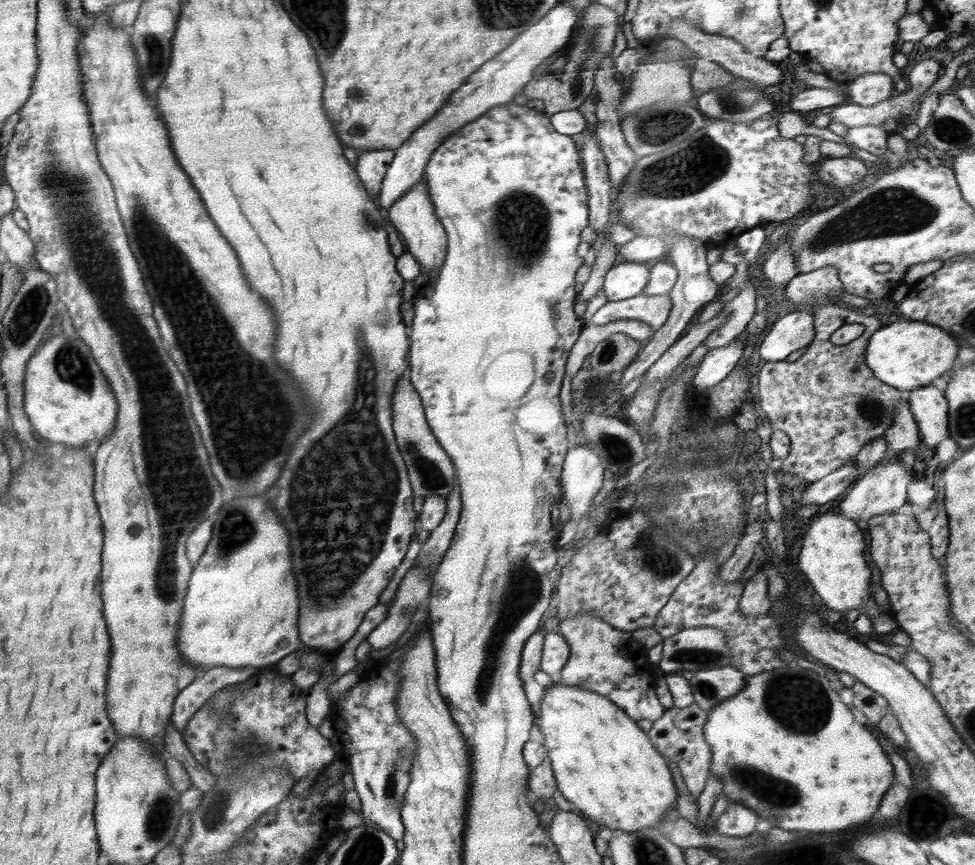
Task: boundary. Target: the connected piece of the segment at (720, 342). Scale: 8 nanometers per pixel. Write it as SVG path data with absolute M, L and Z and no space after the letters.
M736 246L731 249L724 249L721 255L724 262L735 265L736 271L732 278L728 279L728 286L733 287L734 298L723 306L722 313L726 313L726 322L718 326L714 332L710 332L701 344L707 350L716 347L724 347L734 339L744 335L748 322L755 315L757 286L751 282L748 275L748 264L744 262L742 254Z

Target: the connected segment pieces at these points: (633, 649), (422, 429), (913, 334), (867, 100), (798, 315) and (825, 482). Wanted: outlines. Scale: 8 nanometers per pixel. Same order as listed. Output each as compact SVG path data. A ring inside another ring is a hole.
M586 612L570 620L561 620L558 630L568 641L571 651L563 670L556 677L557 682L596 692L622 708L634 700L634 714L628 716L635 721L646 718L654 722L666 712L656 696L654 675L657 666L648 664L648 649L633 639L630 633L614 629L598 616ZM632 690L638 698L630 696Z
M400 376L392 394L392 428L398 450L406 465L413 497L440 496L447 498L457 486L452 459L446 454L437 436L428 425L421 396L414 390L408 376Z
M904 320L874 332L866 346L864 361L878 380L905 394L916 388L928 386L942 374L946 377L948 370L954 366L956 356L958 344L944 330L924 322Z
M878 72L860 76L856 81L847 84L847 91L850 102L872 106L890 99L895 88L890 76Z
M809 307L788 312L775 321L758 352L766 362L786 361L792 352L807 347L814 335L814 312Z
M856 458L848 461L842 467L831 472L828 476L810 483L806 491L802 492L803 496L800 506L825 505L840 495L845 488L854 483L858 476L858 467L856 467Z

